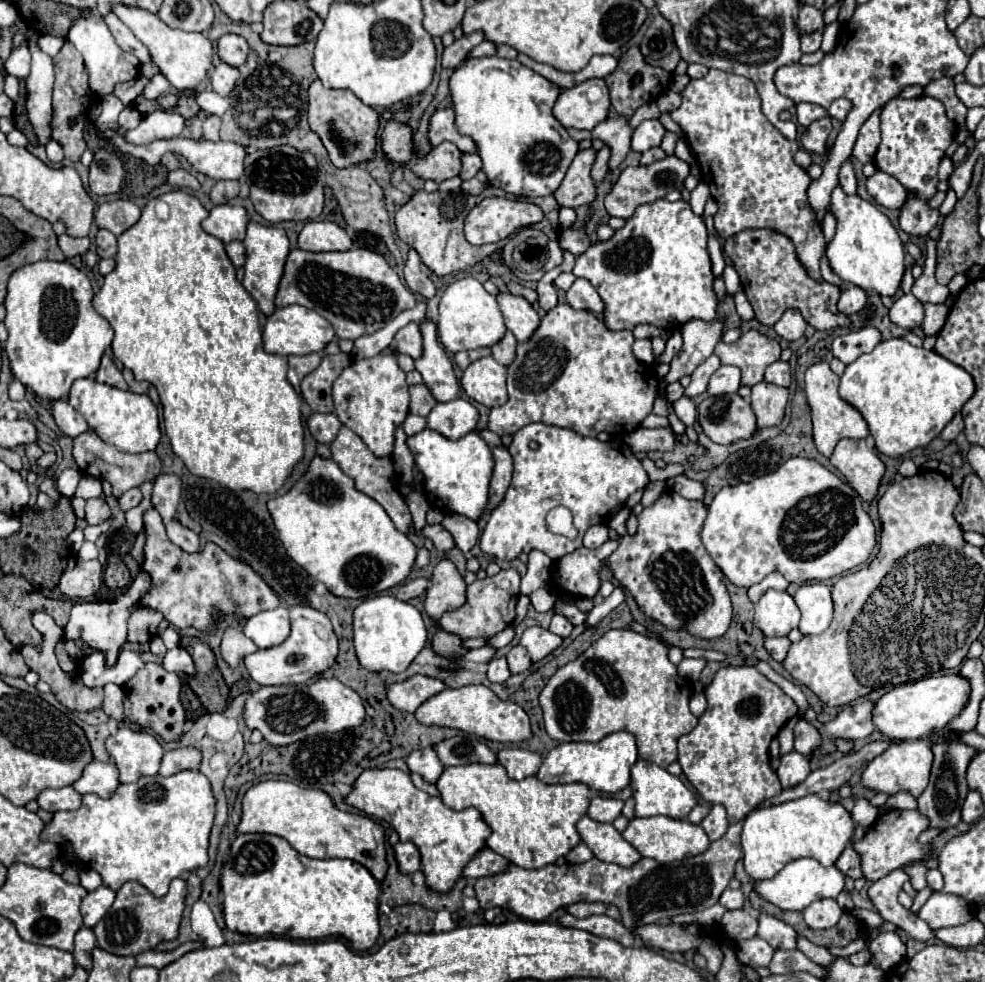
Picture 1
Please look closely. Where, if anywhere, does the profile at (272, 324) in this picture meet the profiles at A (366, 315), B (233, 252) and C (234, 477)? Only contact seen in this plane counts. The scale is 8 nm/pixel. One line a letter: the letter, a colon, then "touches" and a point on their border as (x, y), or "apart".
A: touches (315, 312)
B: apart
C: touches (266, 350)

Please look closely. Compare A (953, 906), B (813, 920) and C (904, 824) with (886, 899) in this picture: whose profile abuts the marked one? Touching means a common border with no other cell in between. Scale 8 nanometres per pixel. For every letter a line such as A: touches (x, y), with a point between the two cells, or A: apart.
A: touches (925, 921)
B: apart
C: touches (905, 871)

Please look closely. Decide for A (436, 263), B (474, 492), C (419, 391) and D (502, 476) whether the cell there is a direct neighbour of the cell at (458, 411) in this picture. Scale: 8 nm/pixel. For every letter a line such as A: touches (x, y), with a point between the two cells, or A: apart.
A: apart
B: touches (446, 436)
C: touches (430, 410)
D: apart

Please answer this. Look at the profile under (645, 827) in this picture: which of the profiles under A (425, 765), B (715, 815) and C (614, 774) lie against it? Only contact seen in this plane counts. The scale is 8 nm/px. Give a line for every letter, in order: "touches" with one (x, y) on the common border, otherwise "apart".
A: apart
B: touches (705, 832)
C: apart

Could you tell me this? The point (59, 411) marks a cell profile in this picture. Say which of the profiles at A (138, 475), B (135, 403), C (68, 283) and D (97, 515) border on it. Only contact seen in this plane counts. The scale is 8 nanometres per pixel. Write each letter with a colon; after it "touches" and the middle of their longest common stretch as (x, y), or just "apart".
A: touches (81, 433)
B: touches (79, 412)
C: touches (58, 398)
D: apart

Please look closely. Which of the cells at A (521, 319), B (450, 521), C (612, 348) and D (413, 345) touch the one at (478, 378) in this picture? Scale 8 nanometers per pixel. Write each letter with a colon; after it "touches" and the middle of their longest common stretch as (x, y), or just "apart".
A: apart
B: apart
C: touches (506, 390)
D: apart

